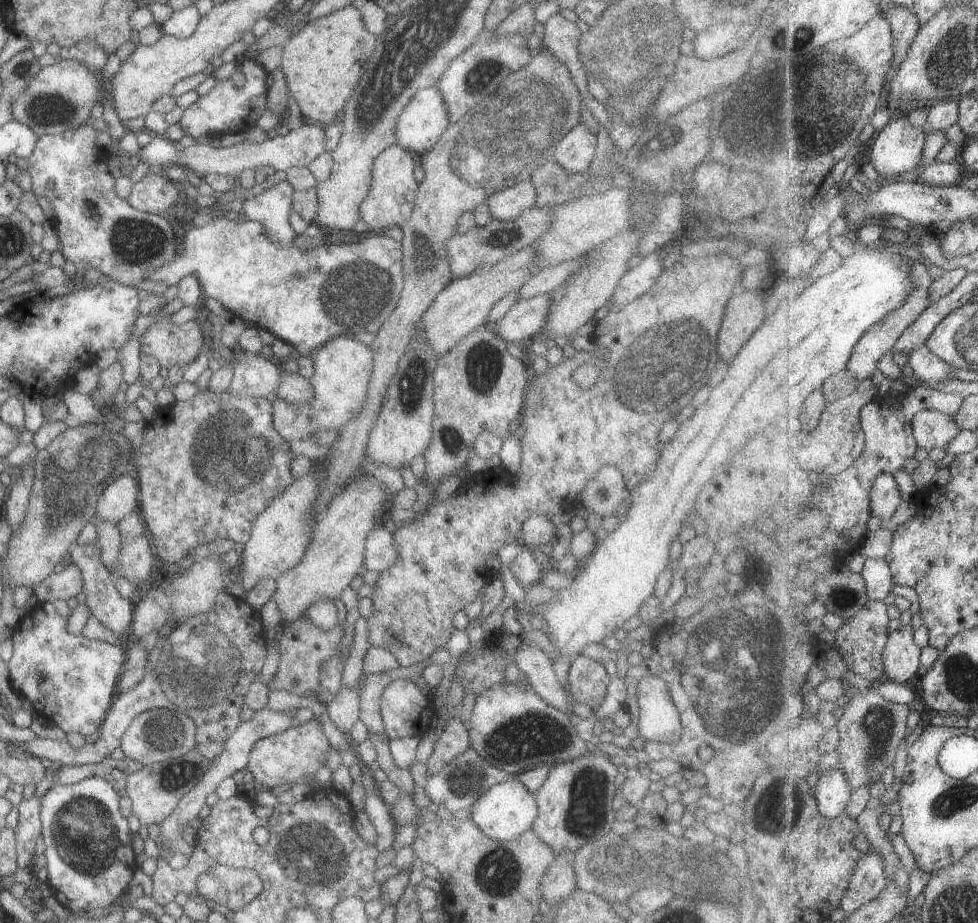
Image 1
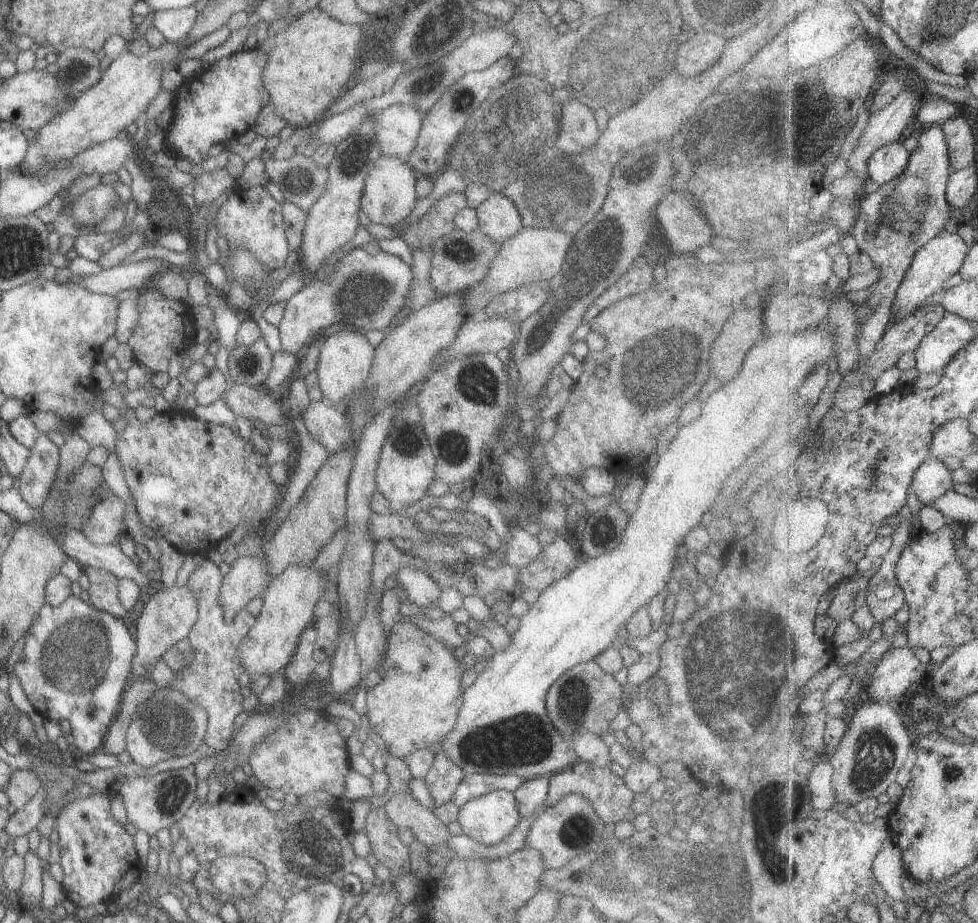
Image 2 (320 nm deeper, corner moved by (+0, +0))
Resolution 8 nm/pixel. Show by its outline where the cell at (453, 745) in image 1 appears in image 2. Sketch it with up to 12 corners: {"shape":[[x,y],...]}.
{"shape":[[440,750],[422,778],[434,807],[450,800],[462,770]]}

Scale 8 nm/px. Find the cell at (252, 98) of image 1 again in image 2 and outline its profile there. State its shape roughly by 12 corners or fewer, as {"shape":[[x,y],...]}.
{"shape":[[267,55],[224,56],[171,94],[164,152],[196,165],[268,103]]}

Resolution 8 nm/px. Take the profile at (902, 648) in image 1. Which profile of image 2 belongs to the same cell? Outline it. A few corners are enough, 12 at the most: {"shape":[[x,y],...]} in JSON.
{"shape":[[891,647],[869,672],[864,696],[903,699],[931,666],[913,648]]}

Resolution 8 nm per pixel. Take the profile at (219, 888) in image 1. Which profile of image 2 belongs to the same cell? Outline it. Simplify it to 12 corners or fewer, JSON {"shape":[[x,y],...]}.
{"shape":[[220,856],[208,879],[219,893],[246,899],[266,881],[251,857]]}

